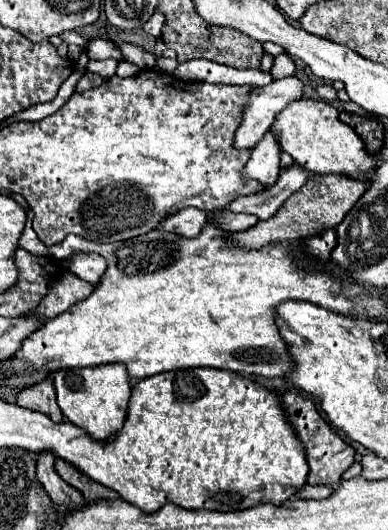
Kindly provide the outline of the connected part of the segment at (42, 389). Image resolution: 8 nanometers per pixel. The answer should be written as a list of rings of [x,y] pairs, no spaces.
[[[47,376],[43,382],[37,382],[17,394],[17,406],[29,408],[35,412],[47,414],[53,422],[63,422],[63,414],[55,402],[55,386],[53,378]]]

